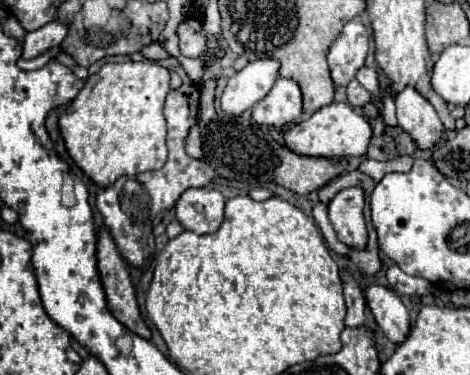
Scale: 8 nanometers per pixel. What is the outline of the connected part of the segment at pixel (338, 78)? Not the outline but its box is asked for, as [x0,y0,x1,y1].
[328,20,368,84]

